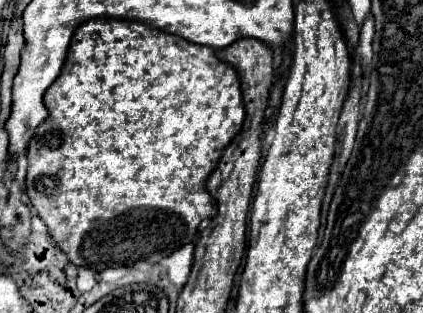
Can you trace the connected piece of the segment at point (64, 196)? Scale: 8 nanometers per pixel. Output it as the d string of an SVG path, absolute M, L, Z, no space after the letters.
M119 19L87 21L73 35L61 75L45 91L45 107L49 109L49 117L45 119L45 123L37 127L29 143L29 169L31 171L25 183L29 185L29 199L31 199L31 205L35 207L35 213L45 221L51 237L67 253L73 265L101 271L103 267L119 267L119 265L131 267L137 261L159 263L161 259L169 257L175 249L181 249L183 245L195 241L199 233L199 225L215 217L215 203L205 187L205 181L217 165L215 151L225 149L241 131L241 125L245 119L245 107L243 107L241 81L239 81L237 71L225 61L217 59L211 47L189 43L181 37L175 37L171 33L165 33L155 27L135 23L135 21L119 21Z

